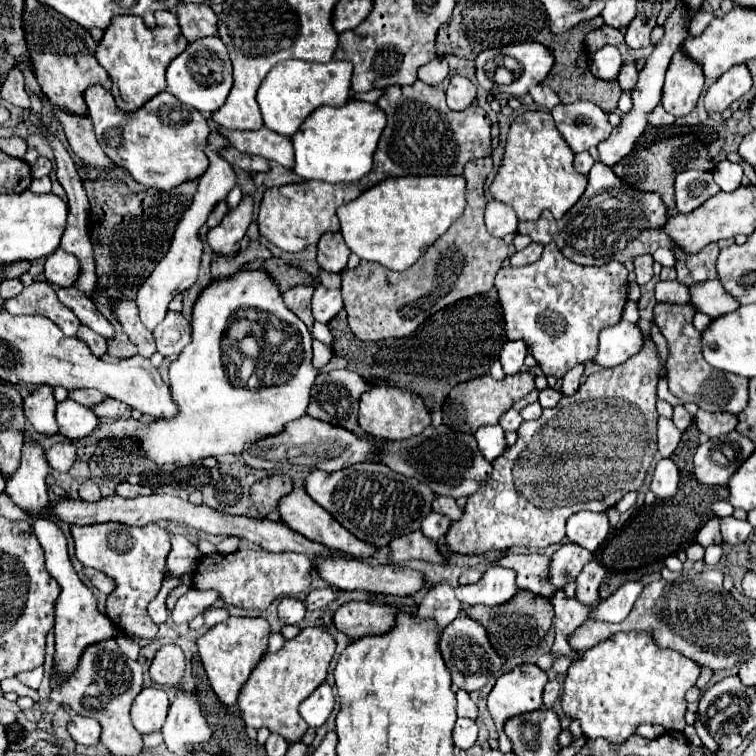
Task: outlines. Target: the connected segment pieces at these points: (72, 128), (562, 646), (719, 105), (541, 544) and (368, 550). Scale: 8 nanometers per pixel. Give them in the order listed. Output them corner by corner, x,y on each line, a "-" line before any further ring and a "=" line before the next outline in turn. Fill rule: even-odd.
38,94
38,98
46,104
52,106
52,112
56,114
56,118
60,120
64,132
66,132
66,140
72,148
72,152
86,164
94,166
94,168
114,168
112,162
108,162
108,156
102,152
100,144
94,138
92,132
92,122
84,116
74,116
72,112
60,110
58,106
54,106
44,94
=
560,588
548,600
556,612
556,618
554,618
556,640
554,640
552,652
560,652
560,658
556,660
556,666
552,666
552,670
556,670
556,674
564,674
570,666
568,652
572,652
568,638
580,624
584,624
592,606
584,606
576,598
568,598
564,594
564,590
560,590
=
740,64
728,72
724,72
714,84
708,86
704,94
704,106
706,112
724,112
730,108
734,100
738,100
742,94
746,94
752,86
750,72
746,64
=
644,336
642,350
628,360
628,364
622,364
618,370
594,372
574,396
562,396
562,400
554,408
546,408
538,420
522,422
518,442
492,462
492,480
488,480
480,492
468,496
462,518
450,526
446,534
450,550
460,554
486,554
512,546
546,548
560,544
566,536
566,520
572,514
580,510
606,512
614,508
626,492
638,490
656,454
656,386
664,374
666,364
656,344
650,336
=
294,486
292,492
290,492
288,496
284,496
284,498
280,500
280,504
278,504
278,512
280,512
282,522
288,524
288,528
292,528
294,532
302,534
304,538
308,538
308,540
312,540
312,542
320,542
320,544
324,544
324,546
328,546
328,548
342,550
342,552
346,552
346,554
350,554
350,556
354,556
354,558
360,558
360,560
362,560
362,558
370,558
370,556
376,552
374,546
364,544
362,540
356,540
356,536
352,536
346,528
342,528
342,526
332,518
330,512
326,512
320,504
316,504
316,502
308,496
308,492
304,490
304,486

